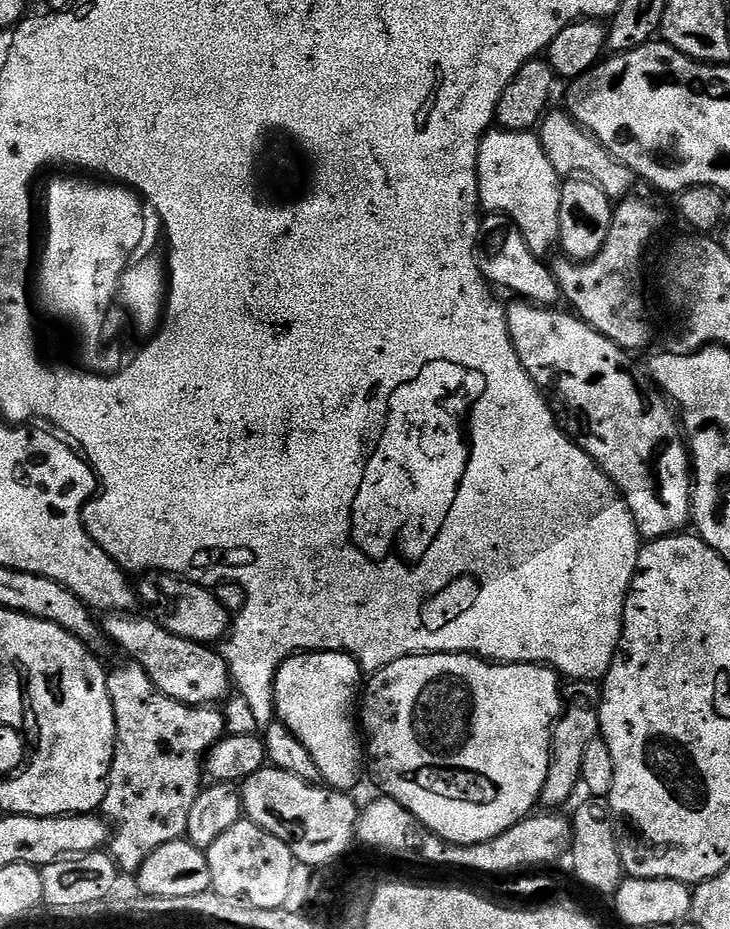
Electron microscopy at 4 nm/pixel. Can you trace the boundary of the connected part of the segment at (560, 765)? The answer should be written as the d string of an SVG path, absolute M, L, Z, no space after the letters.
M572 682L566 692L576 696L576 704L563 709L562 715L552 730L552 762L540 795L540 804L548 810L560 810L564 803L581 787L582 758L586 748L600 736L600 698L602 688L596 682Z

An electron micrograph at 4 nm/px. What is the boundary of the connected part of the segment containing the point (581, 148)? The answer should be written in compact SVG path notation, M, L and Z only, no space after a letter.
M566 110L545 112L538 125L538 135L546 158L550 158L550 166L554 166L560 177L592 180L613 202L627 200L633 195L632 187L638 184L638 177L625 164L618 163Z

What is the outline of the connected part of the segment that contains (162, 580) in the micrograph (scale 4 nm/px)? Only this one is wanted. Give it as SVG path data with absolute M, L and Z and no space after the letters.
M145 573L137 583L139 599L152 606L157 623L172 634L190 641L214 644L221 641L229 631L232 623L231 613L218 602L215 593L205 585L174 576L172 573Z

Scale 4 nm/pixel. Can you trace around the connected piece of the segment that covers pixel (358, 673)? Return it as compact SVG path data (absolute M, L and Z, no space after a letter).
M338 651L297 653L284 660L275 676L277 719L310 750L321 779L340 792L354 791L366 770L366 752L358 727L363 682L364 672L357 660Z

